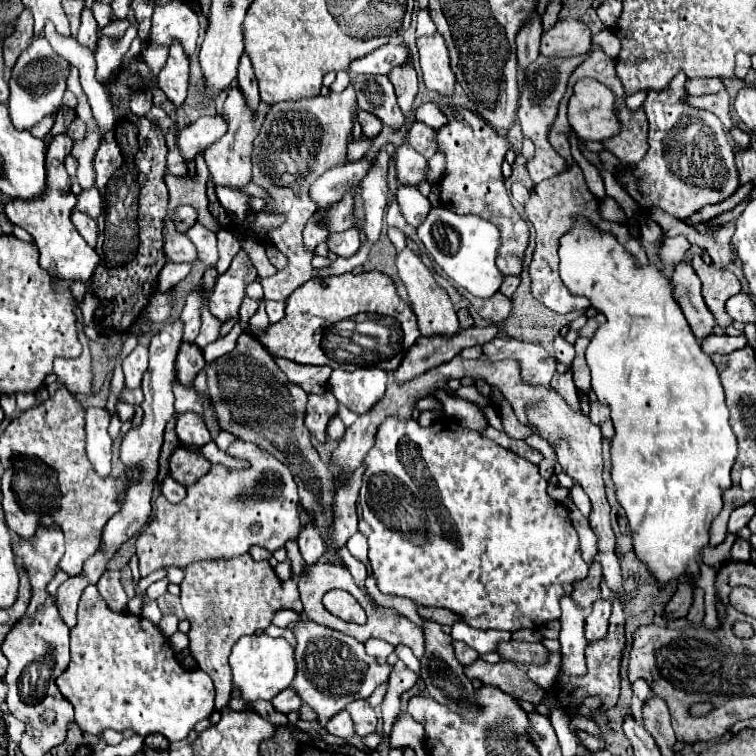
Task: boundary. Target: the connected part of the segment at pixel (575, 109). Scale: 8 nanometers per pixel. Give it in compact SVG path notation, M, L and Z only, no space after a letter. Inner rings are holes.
M579 79L569 99L569 123L579 139L605 141L621 131L615 95L595 79Z

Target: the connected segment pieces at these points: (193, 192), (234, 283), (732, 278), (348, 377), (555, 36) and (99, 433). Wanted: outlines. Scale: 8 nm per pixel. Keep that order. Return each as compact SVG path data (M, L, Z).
M201 155L195 159L195 179L189 177L175 177L171 173L165 173L165 185L169 189L169 209L173 211L179 205L193 205L197 211L197 221L211 229L213 233L219 233L221 225L219 221L211 215L209 211L209 201L207 201L207 179L209 171Z
M241 249L227 273L217 279L215 289L211 291L209 311L213 317L217 317L221 323L235 319L239 315L241 301L245 299L245 287L253 281L257 281L257 269L247 251Z
M693 255L691 267L695 269L697 277L703 283L703 299L705 299L707 307L711 309L711 313L715 315L717 325L723 329L729 327L733 321L729 321L729 315L725 313L725 303L729 297L733 297L735 293L741 291L741 281L737 279L735 273L731 273L727 269L725 271L713 269L699 255Z
M361 367L357 371L333 371L329 379L331 393L339 403L357 415L367 413L385 393L387 373L377 367Z
M559 19L541 37L541 55L545 57L575 57L591 49L591 31L573 19Z
M89 407L85 413L85 431L87 431L87 457L97 469L99 475L111 473L111 435L109 435L111 415L107 409Z

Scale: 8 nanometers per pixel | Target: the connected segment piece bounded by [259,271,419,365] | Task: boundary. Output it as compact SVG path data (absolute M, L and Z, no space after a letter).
M377 271L359 275L345 273L325 279L313 277L289 295L289 305L285 311L287 313L279 323L273 323L265 329L265 333L259 337L259 343L267 349L269 355L291 359L301 365L333 365L333 361L329 361L321 349L323 331L329 325L343 321L345 317L353 317L353 313L385 313L385 317L397 317L397 321L401 321L405 349L409 349L419 337L415 313L403 299L397 297L393 281Z

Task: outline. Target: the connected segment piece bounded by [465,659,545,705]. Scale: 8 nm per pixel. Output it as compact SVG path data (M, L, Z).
M477 659L473 665L465 667L465 675L473 681L481 681L483 685L493 685L495 689L501 689L503 693L509 693L515 699L523 699L529 703L541 703L545 691L535 685L525 669L517 667L511 661L499 661L495 665L485 663L483 659Z

